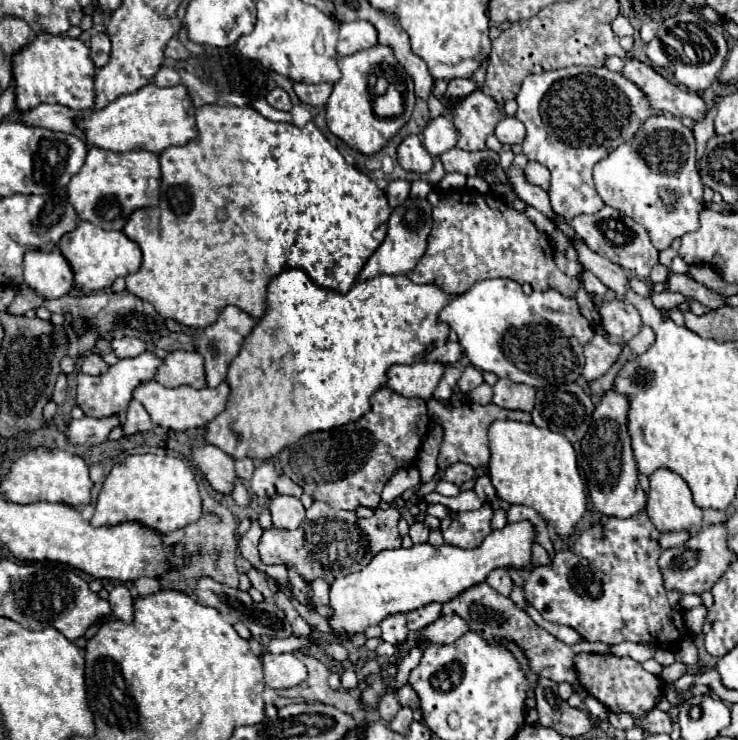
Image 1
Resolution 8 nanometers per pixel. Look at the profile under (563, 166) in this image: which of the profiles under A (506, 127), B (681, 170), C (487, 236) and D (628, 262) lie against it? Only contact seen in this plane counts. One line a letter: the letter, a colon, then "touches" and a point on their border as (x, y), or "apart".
A: touches (524, 125)
B: touches (610, 152)
C: apart
D: touches (587, 213)

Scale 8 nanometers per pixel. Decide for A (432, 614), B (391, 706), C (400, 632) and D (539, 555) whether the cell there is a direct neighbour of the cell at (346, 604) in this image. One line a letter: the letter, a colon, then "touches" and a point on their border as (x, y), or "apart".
A: touches (425, 604)
B: apart
C: touches (392, 614)
D: touches (530, 553)

